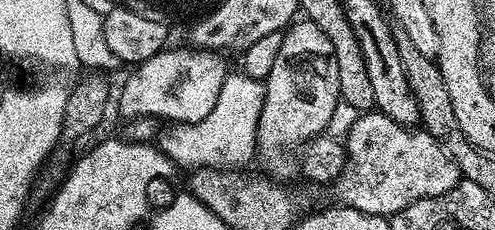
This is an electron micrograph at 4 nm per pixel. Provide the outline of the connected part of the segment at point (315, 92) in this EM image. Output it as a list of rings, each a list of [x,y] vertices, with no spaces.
[[[297,20],[283,33],[283,44],[279,44],[279,56],[275,56],[275,64],[271,64],[271,72],[263,79],[265,84],[265,109],[257,121],[257,142],[255,145],[256,161],[261,161],[260,169],[266,175],[277,180],[289,180],[293,173],[298,173],[299,162],[293,159],[289,149],[300,147],[311,141],[318,134],[328,131],[331,112],[335,112],[341,101],[339,88],[339,64],[335,60],[335,52],[331,40],[312,20]]]

